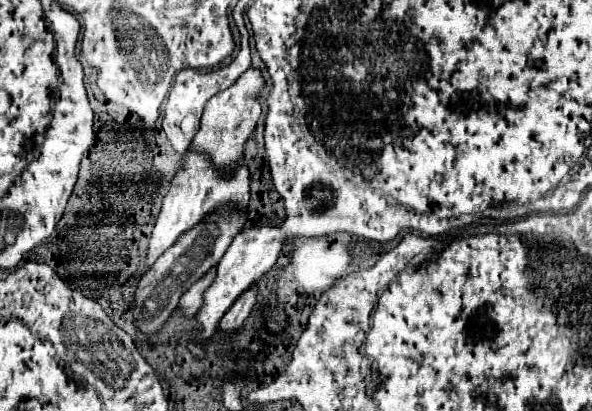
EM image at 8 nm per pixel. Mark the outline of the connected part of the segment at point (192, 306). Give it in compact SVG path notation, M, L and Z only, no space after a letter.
M210 269L200 281L196 281L182 297L180 297L180 303L178 303L178 311L184 315L184 317L194 317L198 313L198 309L202 307L202 293L210 287L210 283L214 281L216 277L216 269Z

